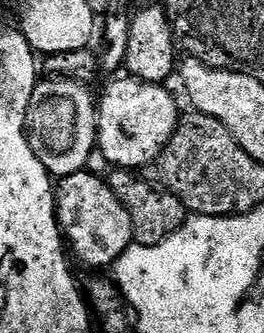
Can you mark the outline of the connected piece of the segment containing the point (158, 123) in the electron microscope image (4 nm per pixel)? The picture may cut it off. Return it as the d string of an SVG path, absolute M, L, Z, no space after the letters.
M124 78L107 84L96 104L96 150L101 151L114 168L144 169L148 163L155 161L155 157L159 157L167 141L171 141L177 128L179 110L168 86Z

